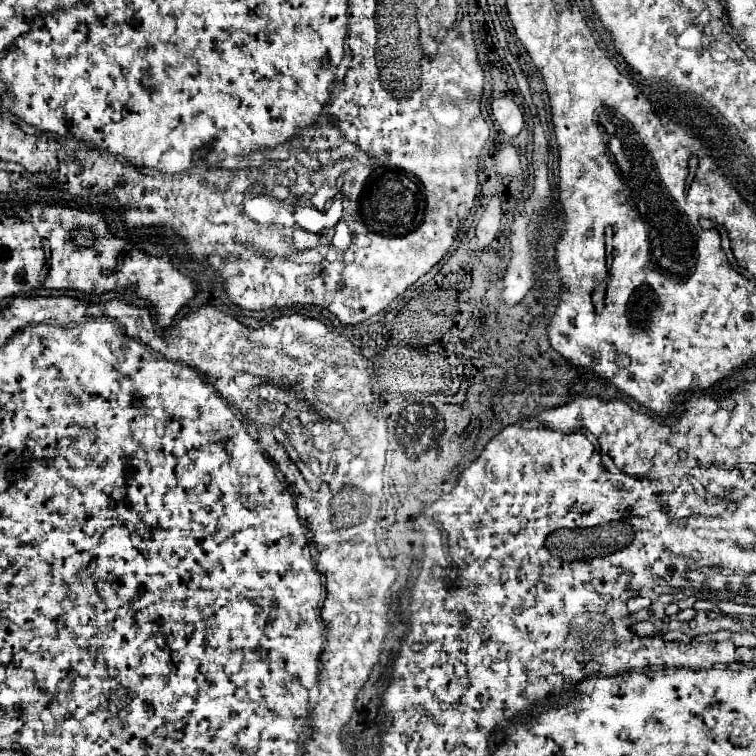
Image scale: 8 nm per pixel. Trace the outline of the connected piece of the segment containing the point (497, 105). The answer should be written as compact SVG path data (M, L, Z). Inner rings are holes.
M506 96L494 98L490 108L504 134L511 137L520 134L520 130L524 126L524 116L522 116L520 108L514 104L514 100L510 100Z

